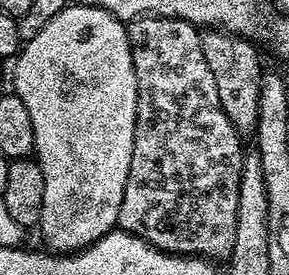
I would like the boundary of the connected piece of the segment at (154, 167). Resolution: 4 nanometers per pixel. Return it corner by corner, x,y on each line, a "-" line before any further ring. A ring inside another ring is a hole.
136,17
127,25
127,34
131,40
133,67
137,75
137,123
133,139
133,163
129,163
129,179
125,183
125,195
121,199
118,228
124,233
141,237
148,245
160,249
163,253
174,253
189,257
206,257
208,259
226,258
233,247
233,235
237,235
237,191
241,183
241,167
245,149
239,146
240,134
236,133
231,120
221,107
221,99
217,95
217,83
213,83
213,71
209,71
209,63
205,63
205,55
201,55
201,33
188,21
176,17

